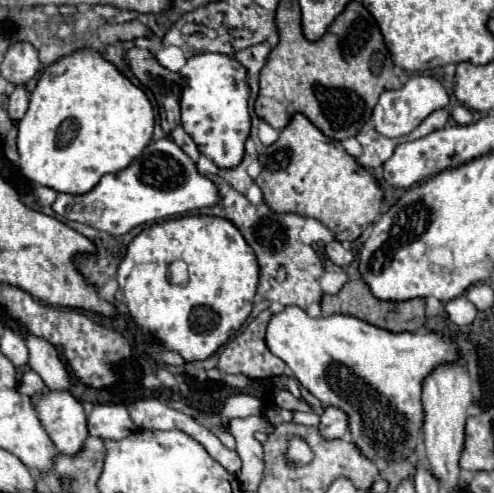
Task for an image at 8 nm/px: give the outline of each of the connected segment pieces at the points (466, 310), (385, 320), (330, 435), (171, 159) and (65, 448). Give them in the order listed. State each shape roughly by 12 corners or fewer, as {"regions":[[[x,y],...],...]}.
{"regions":[[[465,294],[445,304],[445,314],[453,324],[473,322],[477,308]],[[363,280],[325,294],[323,316],[349,314],[391,332],[419,332],[425,300],[383,302]],[[327,406],[319,434],[327,440],[343,438],[347,416]],[[171,138],[149,142],[87,194],[67,220],[121,236],[213,206],[217,186]],[[71,392],[33,396],[61,454],[77,456],[89,436],[87,414]]]}

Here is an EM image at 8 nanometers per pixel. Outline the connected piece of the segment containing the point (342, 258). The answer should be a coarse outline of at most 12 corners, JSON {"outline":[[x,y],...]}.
{"outline":[[337,240],[325,244],[325,254],[337,266],[353,262],[351,250]]}

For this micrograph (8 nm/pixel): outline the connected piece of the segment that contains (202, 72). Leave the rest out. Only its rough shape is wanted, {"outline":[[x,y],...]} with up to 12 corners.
{"outline":[[197,54],[181,126],[219,168],[237,168],[251,134],[247,68]]}

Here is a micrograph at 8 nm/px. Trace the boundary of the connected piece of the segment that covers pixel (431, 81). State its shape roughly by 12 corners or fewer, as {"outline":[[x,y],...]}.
{"outline":[[431,76],[381,94],[373,126],[383,136],[413,132],[449,96]]}

